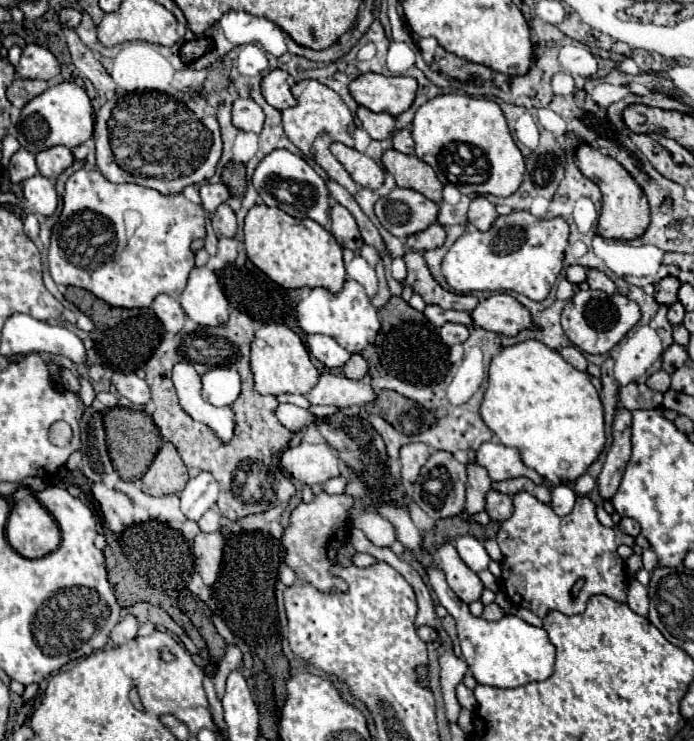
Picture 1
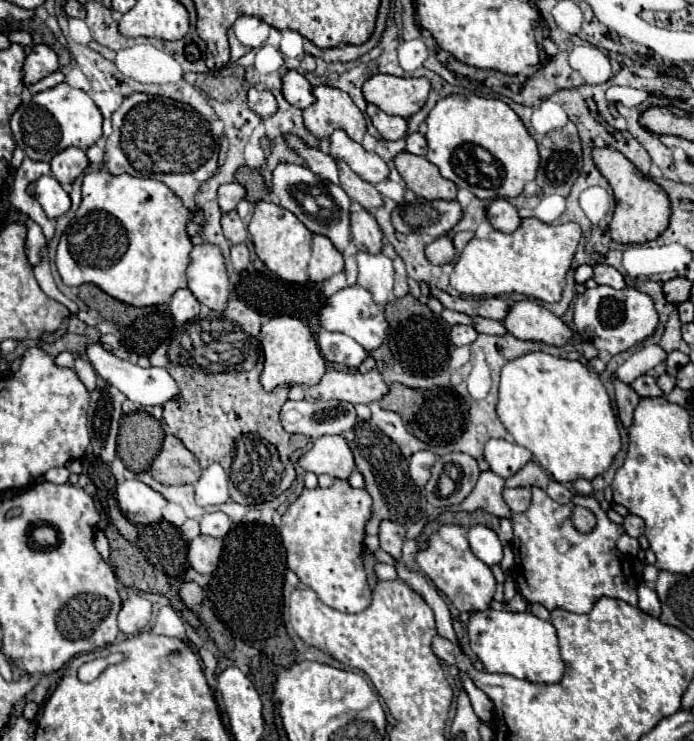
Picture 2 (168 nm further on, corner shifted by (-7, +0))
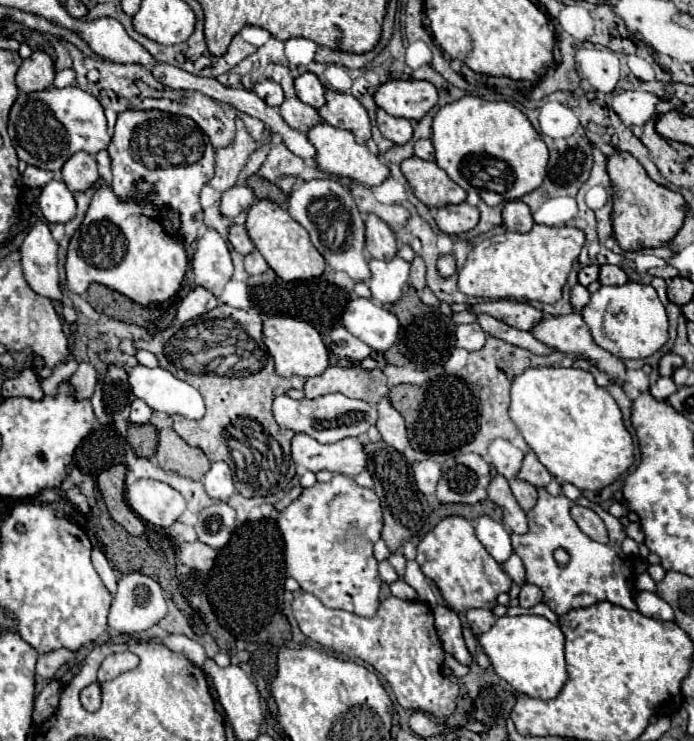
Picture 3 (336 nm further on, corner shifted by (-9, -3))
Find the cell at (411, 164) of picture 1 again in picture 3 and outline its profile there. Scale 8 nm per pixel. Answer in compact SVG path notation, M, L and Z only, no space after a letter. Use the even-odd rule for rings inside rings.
M411 156L401 162L401 172L413 188L413 194L429 208L461 204L467 196L465 190L459 188L435 162Z

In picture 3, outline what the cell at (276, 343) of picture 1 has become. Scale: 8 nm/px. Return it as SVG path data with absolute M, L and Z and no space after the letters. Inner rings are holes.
M271 316L263 324L263 344L275 360L275 372L283 378L319 376L329 366L329 350L321 340L319 332L309 322L295 320L289 316Z

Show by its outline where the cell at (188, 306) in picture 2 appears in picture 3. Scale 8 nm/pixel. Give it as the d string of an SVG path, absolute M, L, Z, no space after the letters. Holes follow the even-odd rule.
M193 288L185 298L181 299L176 319L185 323L191 318L197 318L197 316L213 310L217 304L219 304L219 300L211 292L207 292L205 288Z

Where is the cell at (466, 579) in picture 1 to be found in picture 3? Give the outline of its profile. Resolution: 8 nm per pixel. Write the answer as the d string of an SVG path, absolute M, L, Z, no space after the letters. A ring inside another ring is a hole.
M461 516L443 518L431 532L427 532L417 546L415 560L423 574L437 584L443 600L461 614L465 614L469 608L493 610L497 606L497 596L507 592L511 586L511 578L477 540L473 524Z

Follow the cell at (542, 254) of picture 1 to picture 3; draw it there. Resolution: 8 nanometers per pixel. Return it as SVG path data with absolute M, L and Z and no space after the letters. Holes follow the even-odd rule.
M535 224L531 232L503 232L485 238L473 246L463 270L459 272L459 290L475 298L513 298L553 304L561 298L563 286L585 244L585 232L571 226L551 228Z

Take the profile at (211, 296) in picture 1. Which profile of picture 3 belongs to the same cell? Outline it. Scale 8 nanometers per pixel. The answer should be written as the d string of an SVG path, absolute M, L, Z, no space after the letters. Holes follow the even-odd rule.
M207 230L203 238L197 240L197 250L191 260L195 284L207 288L213 296L221 296L223 286L231 280L233 264L227 242L215 232Z

